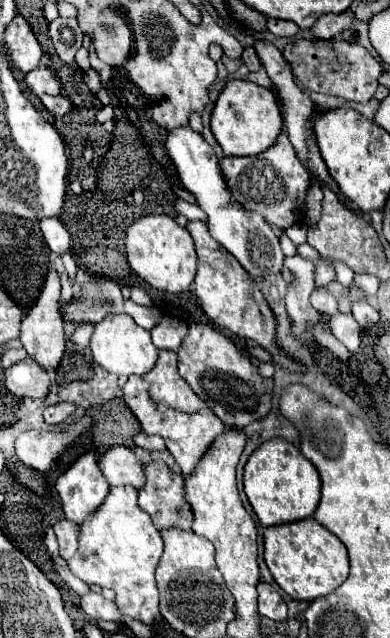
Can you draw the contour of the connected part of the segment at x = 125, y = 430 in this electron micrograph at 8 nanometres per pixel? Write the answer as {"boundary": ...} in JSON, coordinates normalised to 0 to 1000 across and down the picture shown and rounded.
{"boundary":[[[313,625],[272,629],[251,638],[221,641],[221,650],[241,657],[236,685],[241,697],[267,713],[287,697],[344,701],[344,682],[359,679],[359,663]]]}

